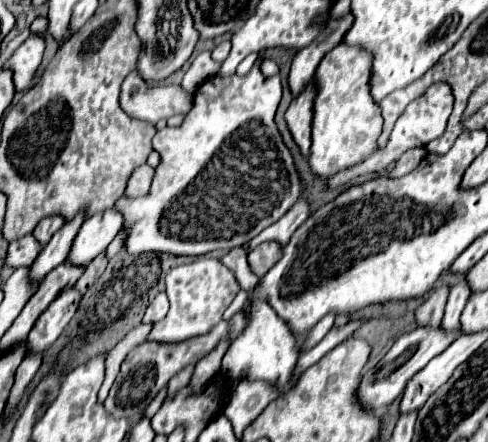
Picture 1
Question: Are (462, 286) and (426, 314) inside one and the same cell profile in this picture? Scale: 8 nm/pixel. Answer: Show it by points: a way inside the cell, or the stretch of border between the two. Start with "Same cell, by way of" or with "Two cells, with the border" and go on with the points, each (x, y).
Two cells, with the border (440, 324), (445, 314), (445, 307), (448, 301), (451, 285)

